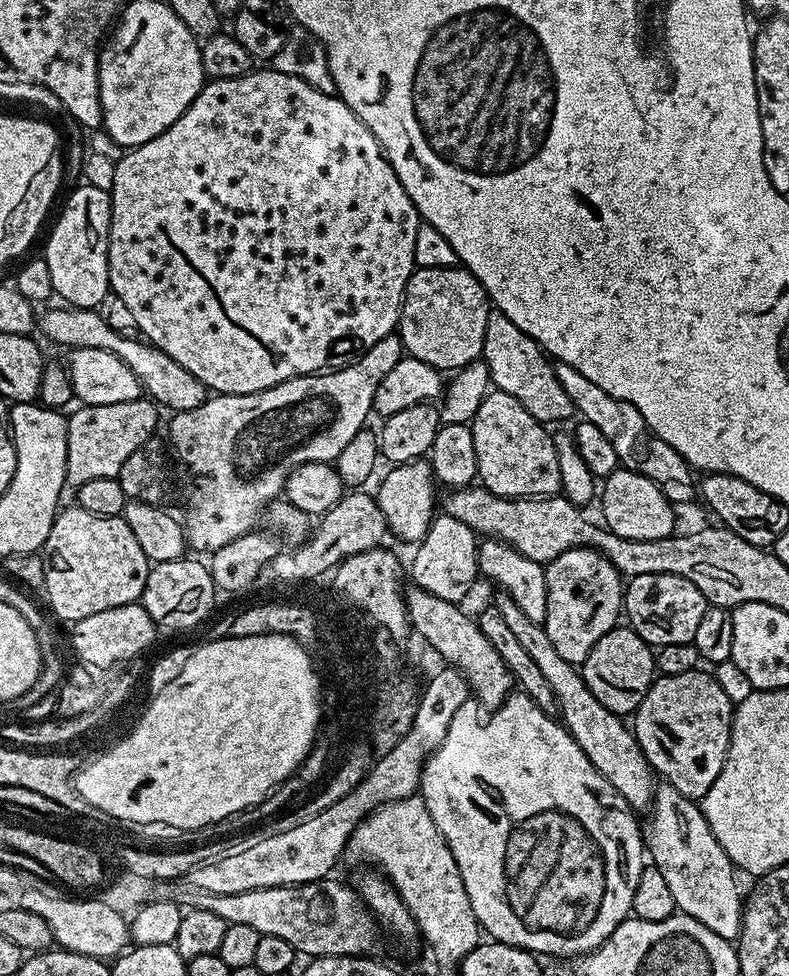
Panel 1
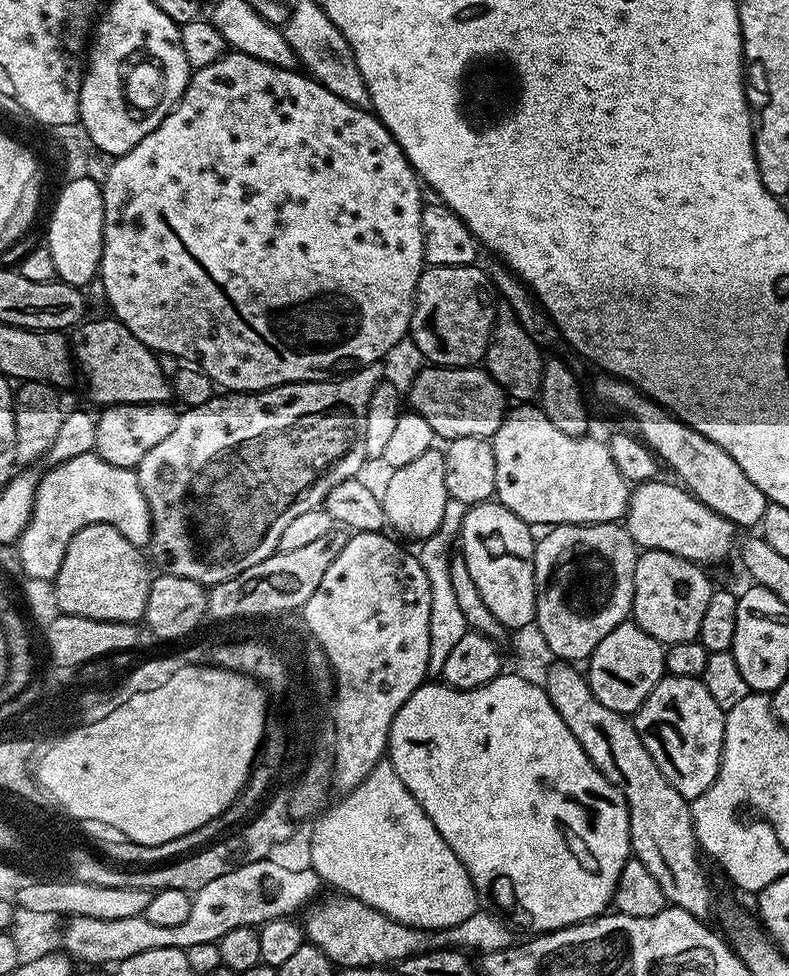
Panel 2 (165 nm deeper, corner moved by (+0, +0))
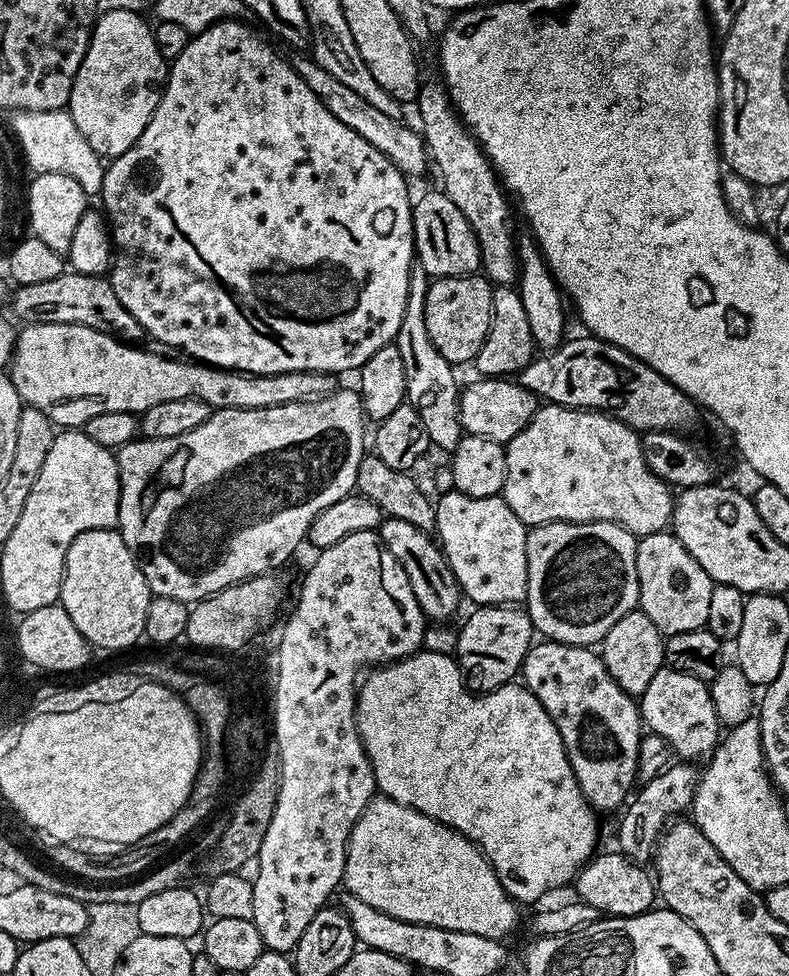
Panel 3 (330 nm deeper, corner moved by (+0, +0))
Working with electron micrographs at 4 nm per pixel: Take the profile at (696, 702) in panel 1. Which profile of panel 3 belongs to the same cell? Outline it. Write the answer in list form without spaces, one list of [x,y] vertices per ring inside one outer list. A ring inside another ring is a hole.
[[[667,666],[660,668],[650,681],[650,686],[646,686],[638,698],[638,707],[643,727],[647,731],[649,728],[653,737],[666,738],[669,749],[677,752],[681,761],[697,762],[711,757],[721,739],[722,723],[715,712],[709,685],[690,674],[682,674]]]

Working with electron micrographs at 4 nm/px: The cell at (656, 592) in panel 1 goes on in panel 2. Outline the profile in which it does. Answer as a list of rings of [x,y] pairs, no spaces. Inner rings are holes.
[[[644,550],[636,557],[634,566],[634,598],[632,599],[631,619],[646,634],[650,634],[661,644],[667,646],[697,639],[700,635],[702,618],[706,615],[706,606],[710,602],[714,591],[714,584],[708,581],[708,576],[701,565],[675,556],[662,550]]]

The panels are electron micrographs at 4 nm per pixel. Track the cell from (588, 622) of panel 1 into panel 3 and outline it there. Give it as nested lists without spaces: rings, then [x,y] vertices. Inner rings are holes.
[[[592,520],[588,524],[535,525],[528,533],[526,542],[526,566],[528,567],[528,595],[526,611],[533,629],[541,637],[557,640],[560,644],[583,644],[596,646],[604,635],[628,612],[640,603],[638,570],[636,569],[636,541],[620,524],[610,520]]]

